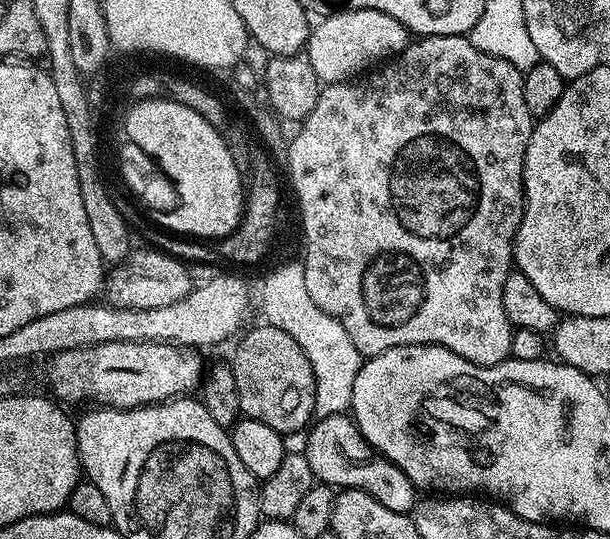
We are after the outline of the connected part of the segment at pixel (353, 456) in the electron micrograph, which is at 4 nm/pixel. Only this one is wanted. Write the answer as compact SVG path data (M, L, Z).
M349 414L321 416L309 428L304 454L319 484L335 489L363 491L376 497L380 505L392 509L392 513L405 515L413 512L416 506L416 488L404 473L404 469L388 461L379 451L375 451Z

